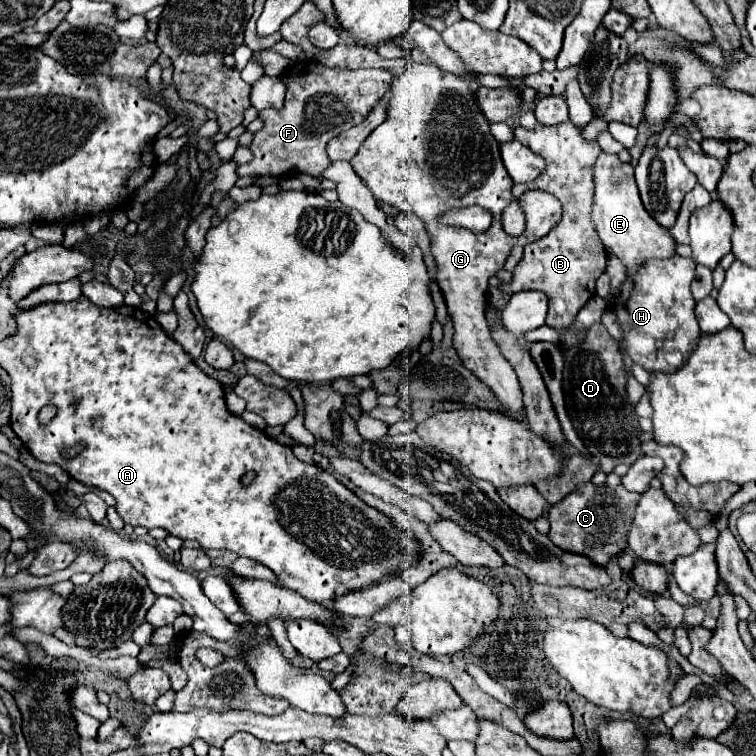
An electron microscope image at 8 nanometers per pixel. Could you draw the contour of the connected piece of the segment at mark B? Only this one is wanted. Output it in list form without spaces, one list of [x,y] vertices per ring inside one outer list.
[[[564,121],[556,127],[536,127],[532,131],[516,127],[514,133],[520,143],[530,145],[534,153],[540,153],[546,159],[546,171],[530,185],[514,185],[512,193],[522,195],[528,189],[552,193],[562,201],[564,213],[562,221],[546,237],[524,247],[524,257],[514,269],[512,283],[502,285],[502,289],[506,293],[518,293],[526,289],[544,291],[550,299],[546,325],[560,333],[566,333],[564,349],[568,349],[570,345],[580,345],[582,341],[586,341],[586,329],[574,329],[572,323],[578,311],[596,293],[596,279],[604,273],[608,261],[606,249],[594,229],[594,223],[590,221],[594,197],[594,161],[598,159],[602,149],[598,143],[584,141],[580,129],[570,121]]]

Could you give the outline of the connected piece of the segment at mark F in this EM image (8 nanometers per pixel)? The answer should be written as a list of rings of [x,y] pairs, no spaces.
[[[314,59],[296,63],[280,78],[287,86],[284,106],[260,111],[264,127],[254,135],[250,145],[254,159],[238,167],[238,177],[281,177],[284,173],[285,176],[306,173],[320,177],[330,165],[326,143],[342,131],[362,123],[392,85],[392,73],[388,69],[330,69]]]

